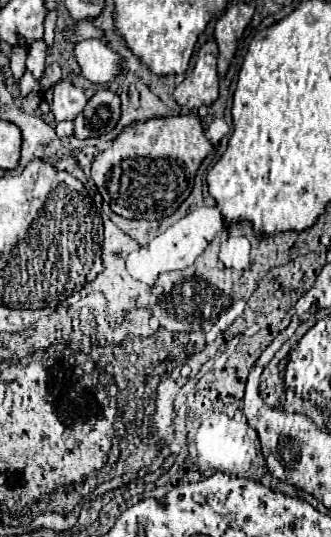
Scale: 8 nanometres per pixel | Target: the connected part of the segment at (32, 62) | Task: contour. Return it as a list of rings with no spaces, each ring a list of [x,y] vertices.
[[[44,39],[32,41],[32,47],[28,49],[28,59],[26,59],[26,67],[28,71],[38,79],[38,63],[44,63],[46,57],[46,43]]]

